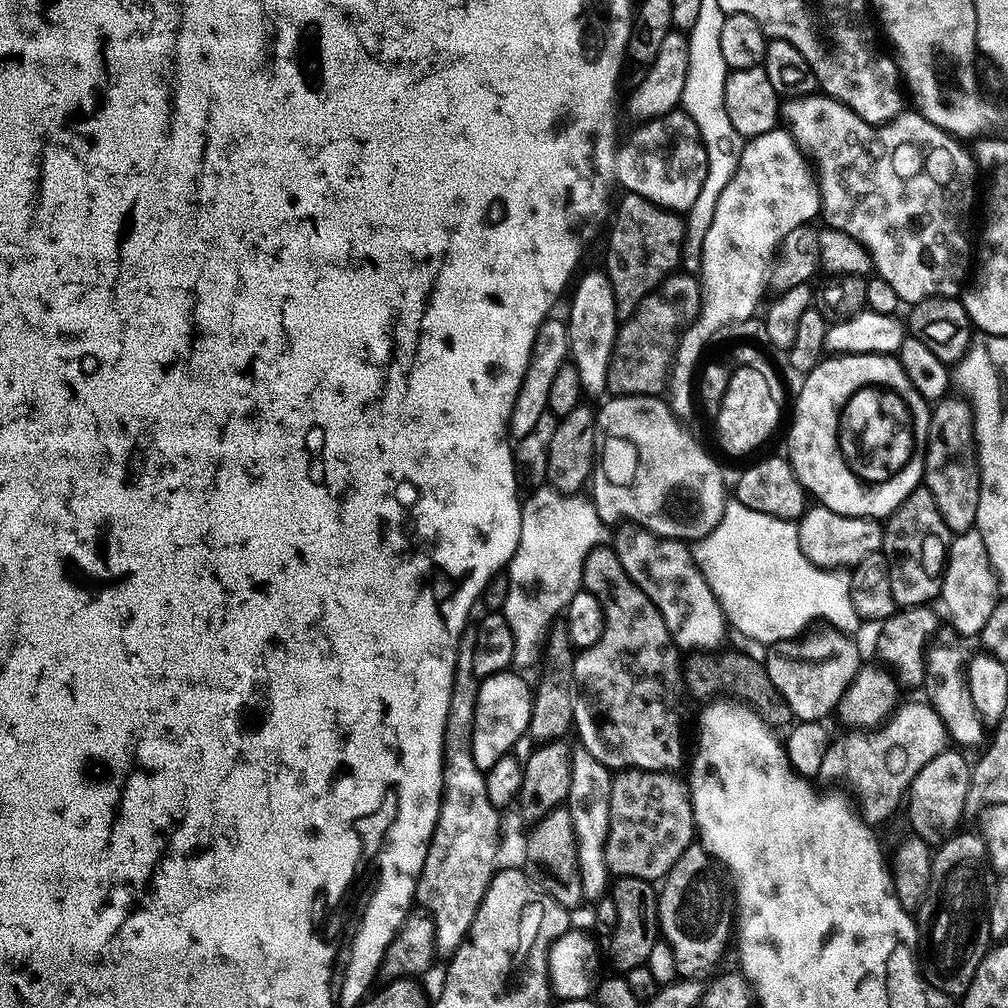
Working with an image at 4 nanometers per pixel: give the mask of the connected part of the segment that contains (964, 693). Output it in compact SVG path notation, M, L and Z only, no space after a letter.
M933 643L924 658L922 691L925 692L923 695L926 697L927 703L932 705L932 709L938 714L938 718L942 718L949 737L953 741L957 740L958 743L972 748L975 744L982 743L981 745L983 745L985 743L984 731L986 731L986 725L974 706L974 698L970 698L965 668L966 655L964 656L963 650L958 645Z

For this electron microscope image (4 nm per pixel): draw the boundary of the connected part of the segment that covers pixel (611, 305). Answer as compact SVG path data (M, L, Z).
M607 271L588 272L582 276L575 281L576 293L572 296L572 305L568 308L568 316L566 315L570 338L568 350L571 363L575 364L578 370L581 389L587 395L589 392L592 396L603 397L608 387L608 367L618 327L614 290L610 286Z

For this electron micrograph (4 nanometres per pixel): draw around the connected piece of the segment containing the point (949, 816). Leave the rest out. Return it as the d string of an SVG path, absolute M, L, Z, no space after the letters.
M951 748L945 749L944 751L936 755L934 759L931 759L930 762L928 762L926 766L924 766L922 770L918 772L915 778L912 779L912 783L909 784L906 806L908 802L908 818L913 828L911 829L913 835L921 837L930 846L934 846L937 845L940 841L943 841L945 837L947 837L950 833L953 833L957 829L955 827L957 826L959 820L962 820L964 816L963 813L964 813L964 806L966 800L966 791L969 790L970 780L971 780L971 763L969 762L969 760L967 761L960 753L952 751Z

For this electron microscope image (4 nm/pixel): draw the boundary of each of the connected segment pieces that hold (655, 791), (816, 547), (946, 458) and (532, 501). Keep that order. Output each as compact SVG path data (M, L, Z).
M625 771L612 777L610 830L606 866L613 877L663 881L668 871L694 843L692 797L683 779L671 772Z
M823 506L812 507L798 521L798 542L802 552L821 568L855 566L862 562L862 558L866 558L866 554L874 554L883 549L884 524L879 519L843 516Z
M949 394L931 405L928 449L924 455L923 487L934 494L934 503L949 533L975 529L980 497L980 465L976 454L976 427L972 405L963 395Z
M541 486L529 491L527 494L529 496L526 496L520 509L520 541L514 550L512 559L509 560L506 565L506 573L508 572L508 593L504 596L504 607L502 607L503 616L506 622L509 623L510 630L513 632L514 650L512 664L515 665L517 669L528 668L535 660L537 663L537 661L541 659L544 641L548 635L549 628L552 627L553 620L557 619L557 617L567 609L568 603L574 598L574 594L581 591L582 570L584 569L586 558L590 554L590 550L597 547L597 545L603 541L600 539L603 538L604 532L606 532L606 526L598 518L598 510L593 506L591 499L589 499L587 495L559 492L557 488L551 486Z

